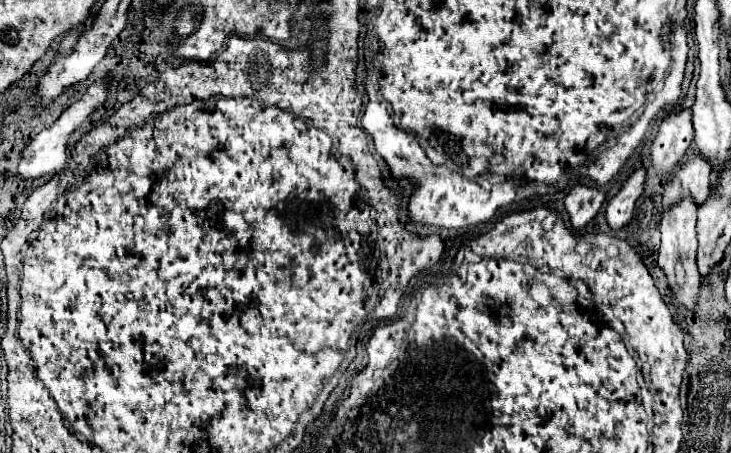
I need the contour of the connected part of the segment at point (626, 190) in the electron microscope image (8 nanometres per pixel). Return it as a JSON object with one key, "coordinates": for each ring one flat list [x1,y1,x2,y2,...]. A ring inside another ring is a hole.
{"coordinates":[[637,170,629,176,629,180,623,184,623,188,609,200,607,204,607,224,611,230,621,230,627,226,633,218,635,202,643,194,643,182,645,182,645,170]]}

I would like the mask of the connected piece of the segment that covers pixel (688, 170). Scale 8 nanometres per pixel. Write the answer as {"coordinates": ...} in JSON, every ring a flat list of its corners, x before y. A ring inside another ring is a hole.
{"coordinates":[[695,152,691,160,679,168,671,182,665,186,663,194,663,208,671,208,677,200,683,200,685,196,693,196,693,202,701,206,705,198,709,198,711,192,711,166]]}

